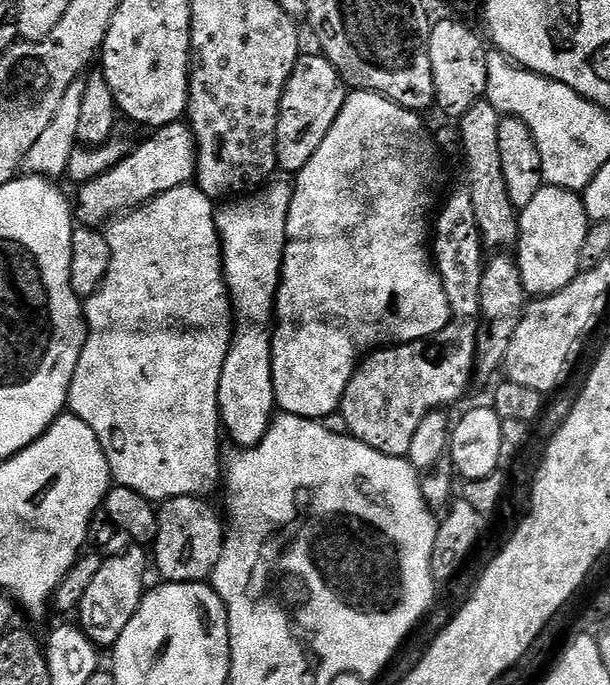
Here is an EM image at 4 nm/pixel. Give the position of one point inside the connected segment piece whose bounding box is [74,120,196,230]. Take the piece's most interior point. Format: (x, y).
(167, 161)

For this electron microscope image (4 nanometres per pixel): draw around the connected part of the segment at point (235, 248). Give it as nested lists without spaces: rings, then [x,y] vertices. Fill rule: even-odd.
[[[278,180],[221,203],[215,209],[216,233],[220,236],[224,258],[224,280],[228,283],[228,295],[232,297],[234,317],[232,345],[222,366],[216,406],[220,409],[223,431],[232,435],[236,443],[233,445],[240,450],[262,442],[277,407],[272,381],[272,334],[293,189],[289,181],[287,184]]]

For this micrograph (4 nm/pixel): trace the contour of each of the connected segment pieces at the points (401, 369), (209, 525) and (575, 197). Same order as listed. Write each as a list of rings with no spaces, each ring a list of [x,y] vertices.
[[[460,186],[460,189],[448,201],[446,200],[443,201],[434,220],[434,239],[431,241],[430,251],[434,257],[436,270],[444,283],[448,305],[452,311],[448,325],[427,340],[385,346],[365,355],[356,373],[350,378],[346,394],[342,394],[342,402],[338,409],[338,415],[346,418],[348,435],[387,456],[407,457],[410,441],[414,439],[414,433],[418,431],[422,418],[426,418],[426,414],[431,412],[451,409],[451,404],[458,403],[467,394],[468,387],[474,384],[476,339],[480,329],[480,291],[486,263],[486,249],[484,241],[480,239],[478,218],[474,218],[474,202],[470,202],[467,187]]]
[[[179,496],[173,500],[165,500],[159,505],[158,534],[154,541],[154,568],[160,571],[159,579],[170,584],[198,584],[207,581],[212,571],[218,566],[224,549],[224,537],[226,535],[222,516],[208,505],[207,499],[199,496]]]
[[[545,186],[538,190],[538,194],[534,194],[530,206],[519,209],[518,215],[520,217],[520,239],[514,245],[514,255],[518,270],[522,274],[524,291],[529,297],[539,298],[570,286],[574,278],[582,271],[580,266],[582,242],[586,242],[586,234],[590,227],[583,195],[579,192]]]

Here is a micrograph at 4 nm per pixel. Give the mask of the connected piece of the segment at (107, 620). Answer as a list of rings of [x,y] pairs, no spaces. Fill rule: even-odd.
[[[140,546],[128,547],[132,548],[104,559],[102,570],[98,570],[98,574],[90,581],[90,587],[86,589],[78,609],[80,631],[84,632],[100,650],[111,649],[118,642],[118,638],[122,638],[122,630],[126,630],[130,618],[134,618],[146,591],[144,575],[147,574],[148,568],[150,572],[149,553],[147,556],[144,553],[147,551]]]

